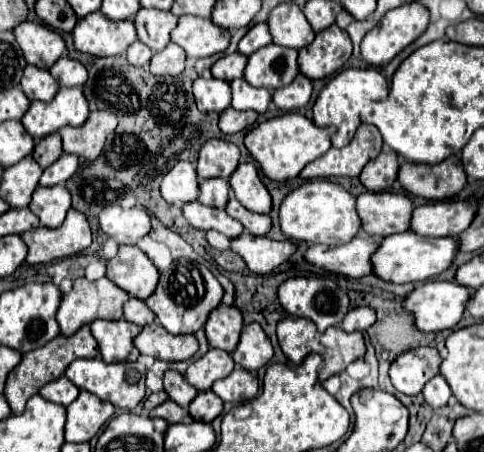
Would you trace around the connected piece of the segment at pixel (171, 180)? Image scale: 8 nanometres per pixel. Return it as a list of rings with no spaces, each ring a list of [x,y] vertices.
[[[176,163],[162,181],[162,197],[166,203],[182,207],[198,199],[198,177],[192,163]]]

